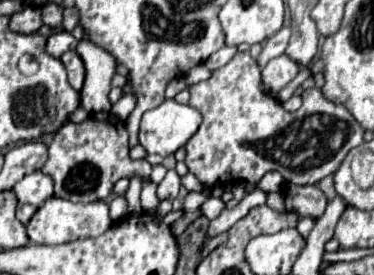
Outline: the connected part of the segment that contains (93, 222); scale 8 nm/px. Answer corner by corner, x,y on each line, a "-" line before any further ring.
48,198
32,220
26,226
28,238
34,244
66,244
80,238
92,238
104,234
112,226
112,218
108,212
108,202
90,202
90,204
76,204
60,198

